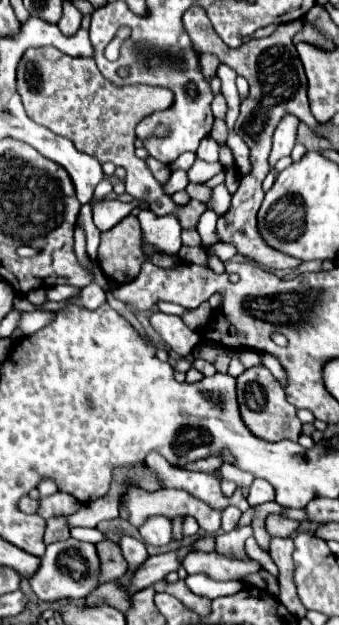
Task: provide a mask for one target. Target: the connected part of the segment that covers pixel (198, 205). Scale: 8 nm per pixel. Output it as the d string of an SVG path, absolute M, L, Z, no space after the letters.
M28 48L20 60L18 66L18 94L22 96L22 104L26 108L26 114L40 126L52 130L58 136L68 138L78 150L94 156L100 164L112 162L116 166L126 168L126 192L132 194L136 200L146 200L150 204L150 210L154 210L158 216L174 214L182 226L182 230L194 230L198 226L198 218L204 212L204 204L198 200L190 200L186 206L174 204L172 198L164 192L160 182L152 176L146 160L140 160L134 156L134 128L136 124L146 118L148 114L156 110L166 110L172 104L172 92L166 88L156 86L114 86L110 84L100 72L94 62L94 58L72 58L56 48Z

